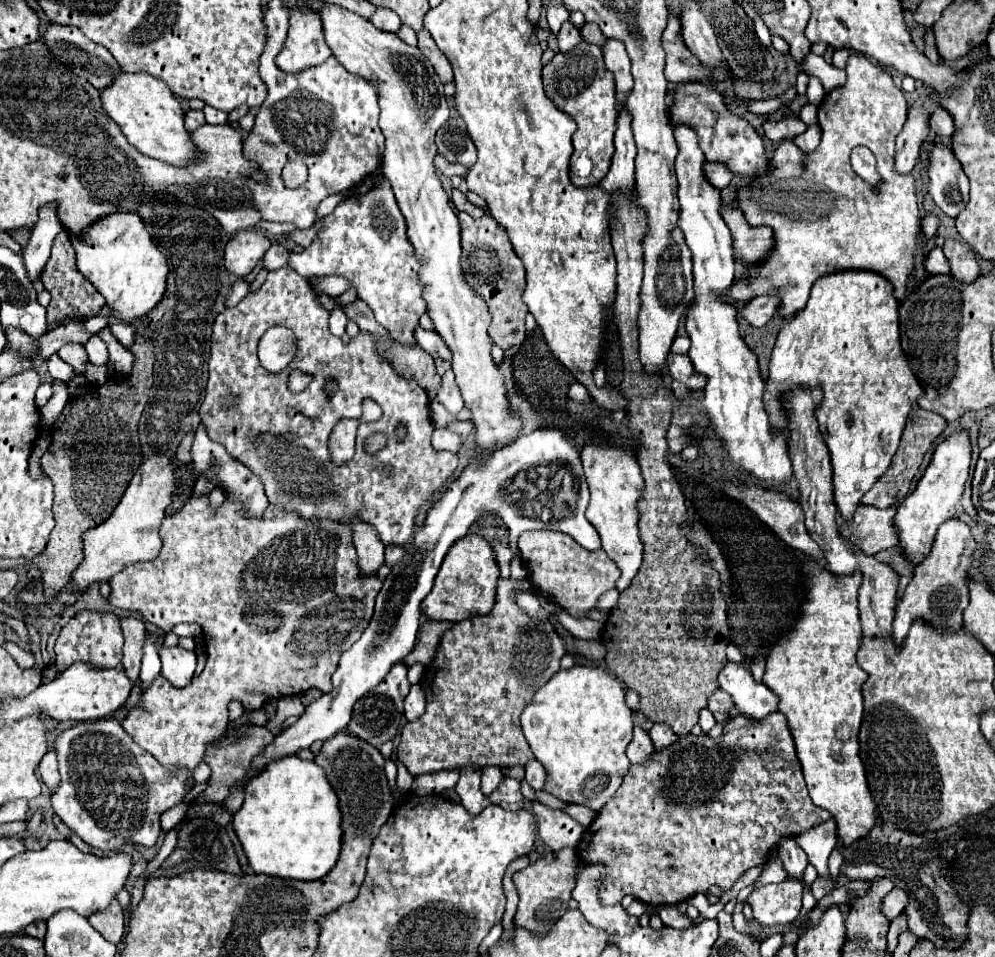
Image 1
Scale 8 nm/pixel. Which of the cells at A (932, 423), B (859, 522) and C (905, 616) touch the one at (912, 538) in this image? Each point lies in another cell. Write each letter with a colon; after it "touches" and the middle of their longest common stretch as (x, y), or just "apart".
A: touches (903, 500)
B: touches (894, 525)
C: touches (933, 538)

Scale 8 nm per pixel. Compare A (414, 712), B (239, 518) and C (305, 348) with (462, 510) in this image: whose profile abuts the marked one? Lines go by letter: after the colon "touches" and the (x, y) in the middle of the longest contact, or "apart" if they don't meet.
A: apart
B: touches (357, 639)
C: touches (439, 495)

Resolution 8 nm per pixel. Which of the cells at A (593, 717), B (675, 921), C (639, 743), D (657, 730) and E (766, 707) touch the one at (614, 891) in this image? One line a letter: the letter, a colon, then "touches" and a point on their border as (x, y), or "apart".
A: touches (616, 790)
B: touches (668, 904)
C: touches (645, 761)
D: touches (668, 744)
E: touches (757, 719)

